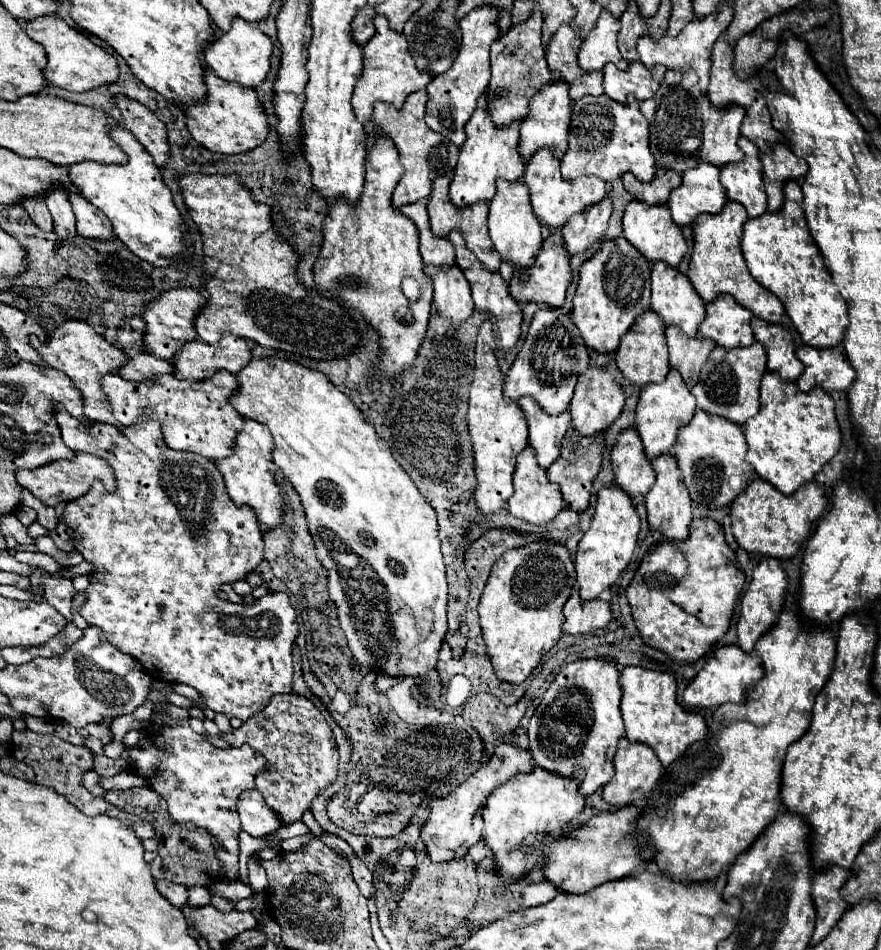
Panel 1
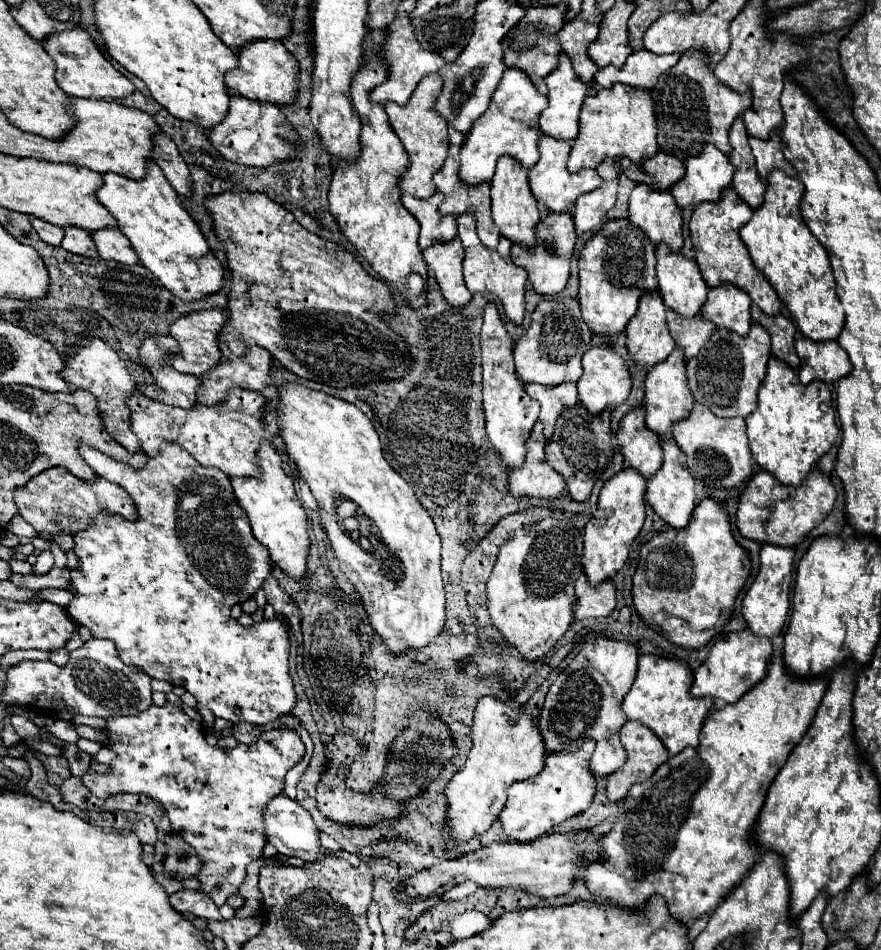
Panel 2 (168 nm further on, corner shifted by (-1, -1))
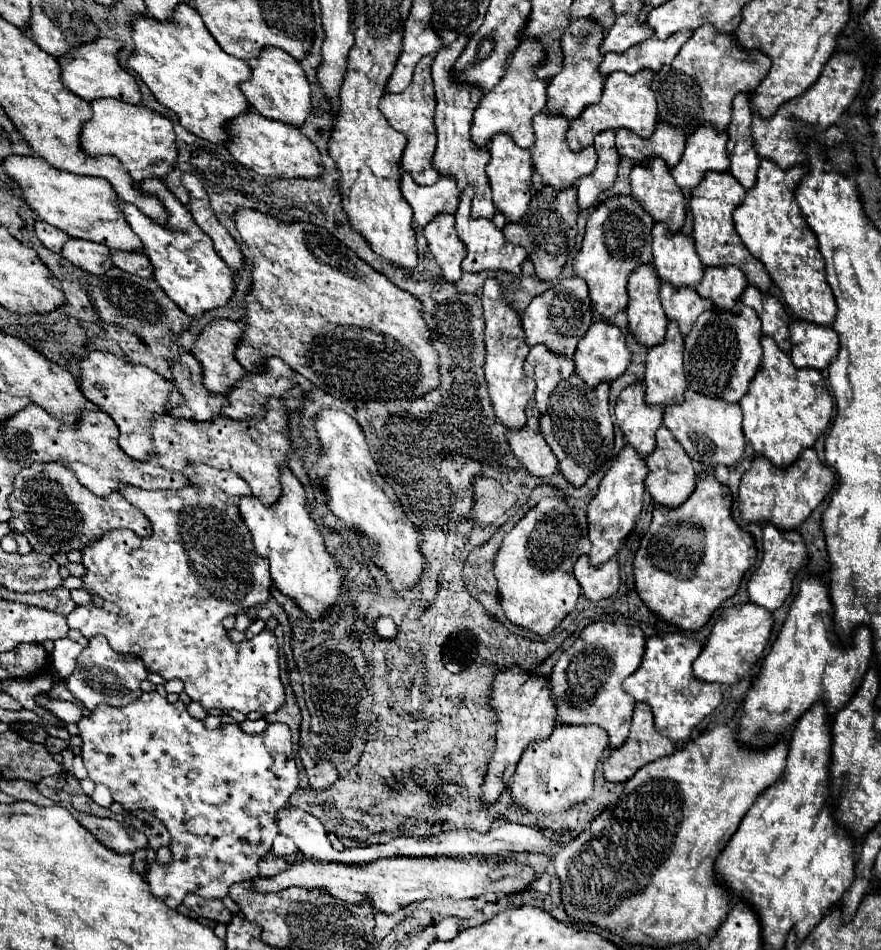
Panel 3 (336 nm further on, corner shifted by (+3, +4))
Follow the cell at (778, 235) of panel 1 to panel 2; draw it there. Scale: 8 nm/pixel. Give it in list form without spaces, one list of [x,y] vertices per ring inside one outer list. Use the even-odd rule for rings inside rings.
[[[782,170],[768,174],[764,204],[758,206],[752,218],[740,228],[740,238],[748,246],[754,266],[768,278],[780,300],[790,310],[804,336],[820,340],[836,340],[844,328],[844,310],[834,292],[834,276],[828,252],[812,236],[800,216],[800,200],[804,184],[798,178],[786,176]]]

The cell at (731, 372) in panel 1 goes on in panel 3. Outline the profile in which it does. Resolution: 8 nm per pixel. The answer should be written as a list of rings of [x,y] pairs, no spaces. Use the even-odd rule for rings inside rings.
[[[740,305],[736,313],[710,309],[704,311],[690,331],[684,347],[684,371],[688,387],[706,397],[716,397],[728,403],[738,403],[760,367],[762,361],[762,325],[756,311]]]

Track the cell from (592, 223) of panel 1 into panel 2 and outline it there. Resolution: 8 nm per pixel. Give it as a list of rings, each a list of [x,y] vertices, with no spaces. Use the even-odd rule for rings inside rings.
[[[606,158],[598,166],[598,174],[602,176],[602,186],[586,192],[576,200],[574,208],[574,222],[576,222],[576,234],[582,236],[584,232],[598,230],[604,222],[606,212],[614,206],[616,202],[616,186],[618,186],[618,172],[616,172],[616,160]]]

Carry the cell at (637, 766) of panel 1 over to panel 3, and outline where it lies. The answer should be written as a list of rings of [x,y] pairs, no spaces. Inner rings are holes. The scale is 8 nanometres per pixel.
[[[638,703],[634,707],[634,715],[632,715],[632,725],[630,725],[630,735],[626,739],[626,743],[618,749],[614,749],[606,761],[604,761],[604,779],[608,783],[624,783],[628,777],[632,777],[642,765],[650,763],[650,761],[656,761],[658,757],[664,757],[664,755],[672,755],[676,751],[676,743],[674,741],[668,741],[666,737],[662,737],[656,729],[654,729],[654,723],[652,723],[652,711],[646,703]]]

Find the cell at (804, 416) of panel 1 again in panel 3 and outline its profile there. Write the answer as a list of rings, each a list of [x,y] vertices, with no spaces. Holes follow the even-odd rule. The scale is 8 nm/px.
[[[762,337],[762,365],[750,383],[750,391],[742,397],[744,437],[754,451],[766,457],[774,467],[790,467],[804,449],[814,447],[816,439],[830,427],[832,397],[816,369],[796,369],[786,353],[782,353],[770,337]]]

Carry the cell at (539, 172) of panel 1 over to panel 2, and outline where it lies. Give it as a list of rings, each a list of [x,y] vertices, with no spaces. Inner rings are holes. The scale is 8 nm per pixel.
[[[542,136],[540,138],[540,160],[536,166],[530,170],[530,188],[536,200],[544,202],[548,210],[552,212],[572,212],[576,198],[582,196],[584,192],[590,192],[602,184],[602,178],[598,176],[596,170],[580,170],[580,172],[568,172],[566,160],[570,154],[570,142],[556,140],[552,136]]]

